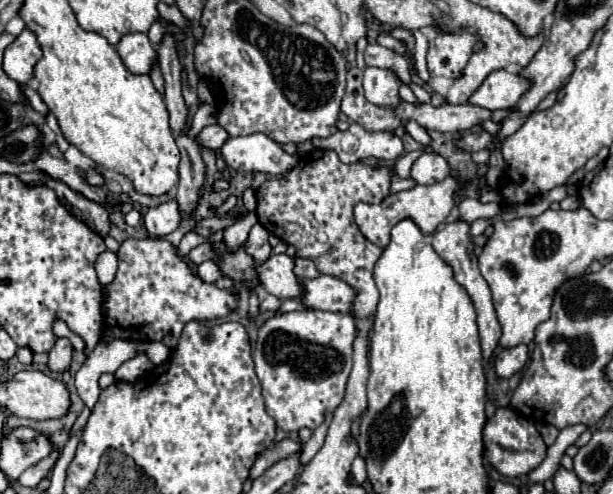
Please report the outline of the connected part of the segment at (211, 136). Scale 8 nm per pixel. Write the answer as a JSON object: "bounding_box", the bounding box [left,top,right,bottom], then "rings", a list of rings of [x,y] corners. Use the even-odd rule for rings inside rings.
{"bounding_box":[196,125,228,151],"rings":[[[208,125],[198,133],[196,139],[202,147],[216,151],[216,149],[220,149],[220,145],[224,145],[224,141],[228,141],[228,131],[220,125]]]}

